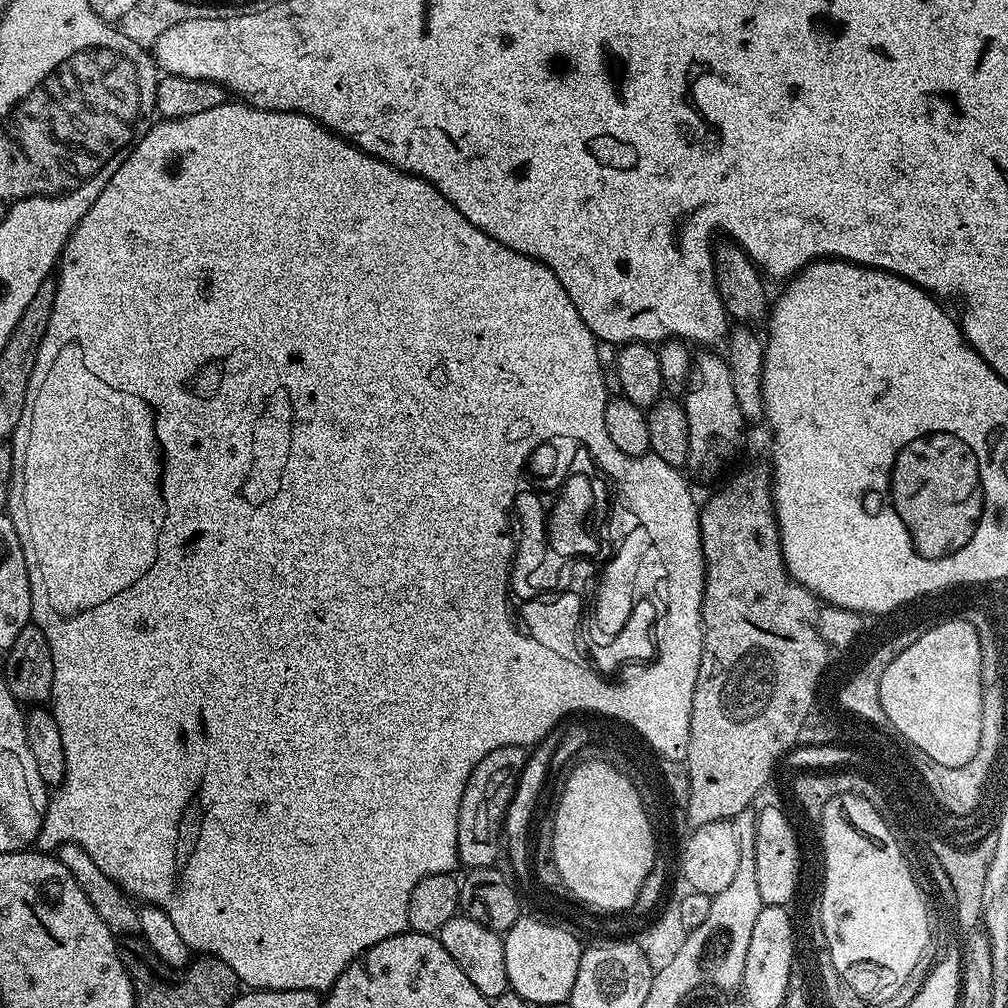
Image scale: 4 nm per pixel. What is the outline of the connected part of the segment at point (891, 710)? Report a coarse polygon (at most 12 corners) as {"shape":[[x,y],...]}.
{"shape":[[941,619],[890,662],[882,708],[946,767],[982,732],[979,635]]}

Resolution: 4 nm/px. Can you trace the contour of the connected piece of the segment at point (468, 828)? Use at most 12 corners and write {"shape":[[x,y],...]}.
{"shape":[[490,750],[458,810],[458,861],[490,868],[528,752]]}

